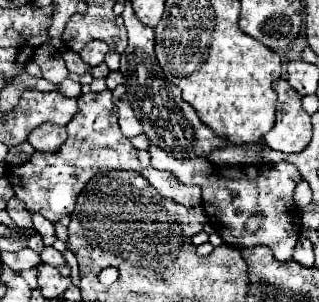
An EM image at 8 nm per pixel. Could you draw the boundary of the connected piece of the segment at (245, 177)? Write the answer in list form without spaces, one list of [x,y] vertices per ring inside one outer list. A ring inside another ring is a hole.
[[[155,145],[149,147],[149,153],[151,153],[151,167],[169,169],[169,171],[173,171],[173,175],[175,175],[181,183],[193,183],[193,185],[199,185],[199,187],[203,189],[203,211],[205,211],[209,223],[213,225],[213,229],[217,231],[217,235],[219,235],[227,245],[233,245],[233,247],[267,245],[279,261],[289,261],[289,259],[291,259],[293,249],[295,249],[295,243],[297,243],[297,239],[299,239],[299,235],[301,235],[301,221],[299,221],[297,205],[295,205],[295,201],[293,201],[293,194],[297,182],[301,181],[302,177],[295,165],[281,161],[279,163],[269,163],[269,166],[266,167],[261,167],[261,165],[233,165],[233,167],[221,167],[221,165],[209,163],[209,161],[203,159],[203,157],[175,159],[173,155],[169,155],[167,151],[163,151],[163,149],[155,147]],[[271,169],[277,169],[277,175],[273,175]],[[253,213],[263,213],[263,215],[269,219],[269,223],[263,223],[257,233],[247,233],[247,231],[245,231],[245,223],[247,223],[247,217],[253,215]]]

